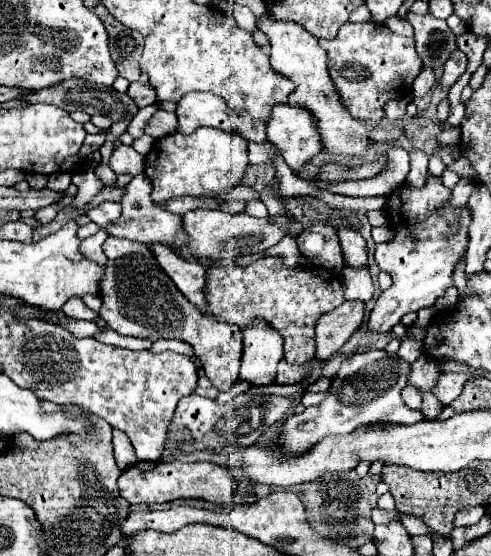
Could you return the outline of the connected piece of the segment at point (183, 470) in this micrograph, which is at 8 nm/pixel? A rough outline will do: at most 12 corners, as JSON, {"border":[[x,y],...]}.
{"border":[[137,462],[119,476],[129,504],[231,504],[235,480],[211,462]]}

